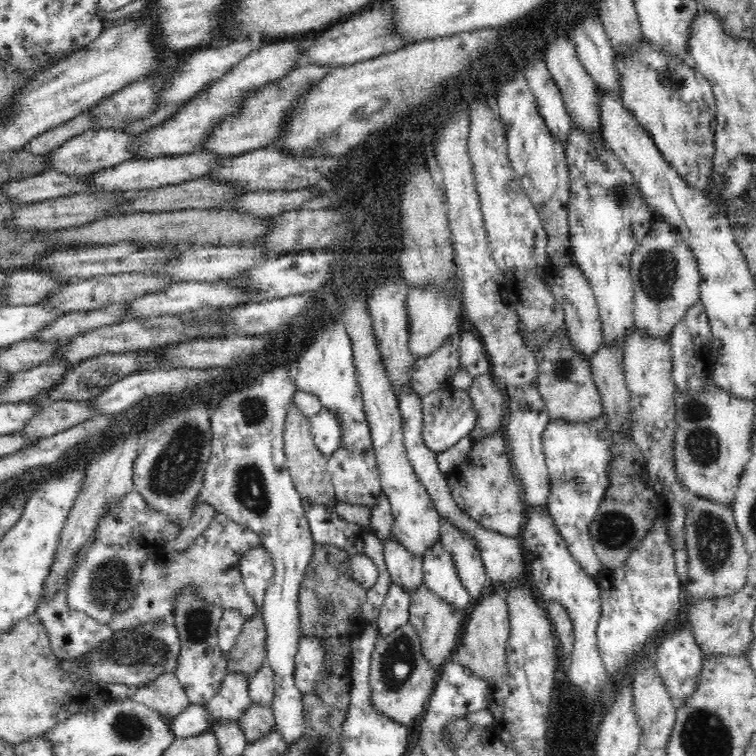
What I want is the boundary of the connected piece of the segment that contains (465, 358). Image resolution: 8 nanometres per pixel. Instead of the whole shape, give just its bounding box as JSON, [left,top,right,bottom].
[460,332,491,378]

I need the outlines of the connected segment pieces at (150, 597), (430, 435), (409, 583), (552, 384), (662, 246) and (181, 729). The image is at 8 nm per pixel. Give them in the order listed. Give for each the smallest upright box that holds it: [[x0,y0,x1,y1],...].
[[109,513,261,631],[422,386,478,452],[383,535,423,594],[525,338,603,422],[631,221,700,337],[171,703,211,738]]

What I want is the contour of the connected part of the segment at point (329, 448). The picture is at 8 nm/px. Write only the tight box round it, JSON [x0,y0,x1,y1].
[309,407,342,459]

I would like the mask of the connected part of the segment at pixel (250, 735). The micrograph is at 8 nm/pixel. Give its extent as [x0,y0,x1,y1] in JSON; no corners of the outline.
[237,703,275,744]

